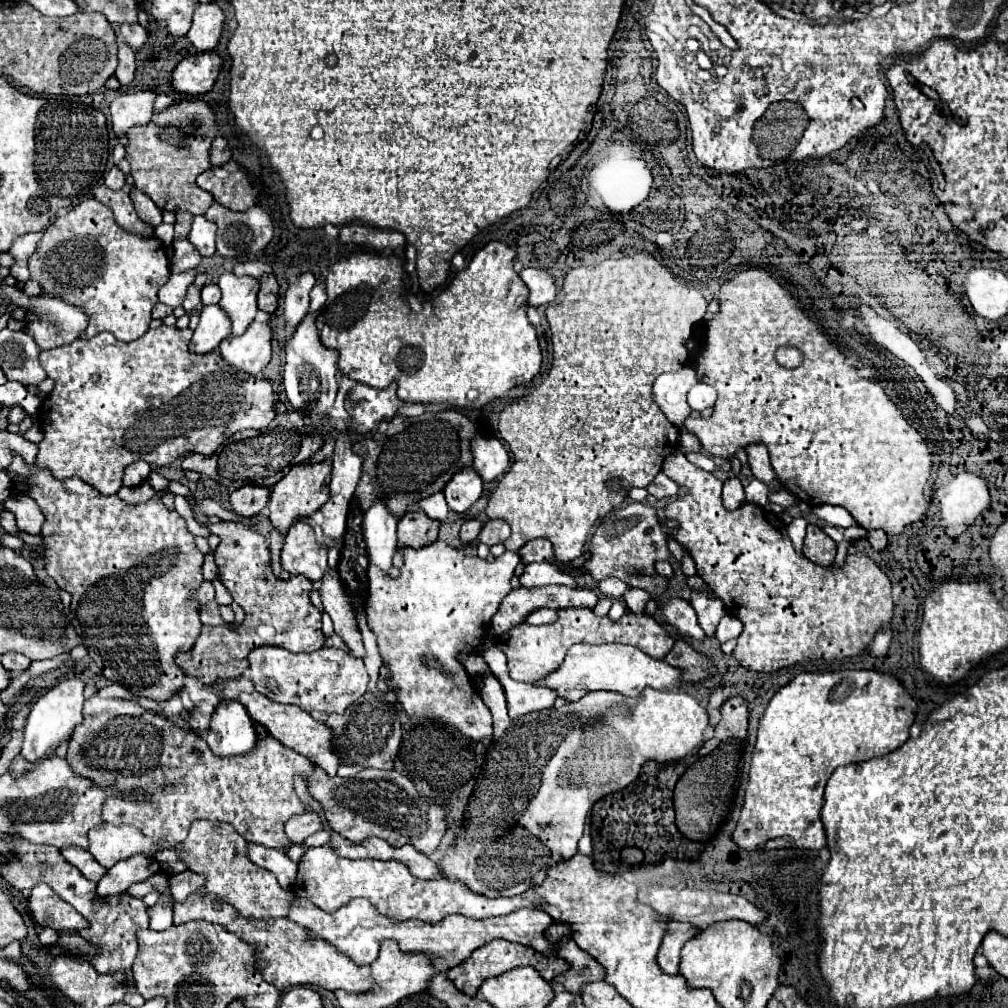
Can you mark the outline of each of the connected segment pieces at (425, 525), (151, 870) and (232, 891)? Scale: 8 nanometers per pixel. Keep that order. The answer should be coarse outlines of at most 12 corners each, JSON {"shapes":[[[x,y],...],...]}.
{"shapes":[[[423,510],[399,522],[399,548],[421,548],[439,534],[439,522]],[[153,856],[117,862],[99,880],[99,896],[121,894],[161,868]],[[195,820],[179,844],[201,890],[241,916],[287,916],[291,888],[247,858],[231,824]]]}

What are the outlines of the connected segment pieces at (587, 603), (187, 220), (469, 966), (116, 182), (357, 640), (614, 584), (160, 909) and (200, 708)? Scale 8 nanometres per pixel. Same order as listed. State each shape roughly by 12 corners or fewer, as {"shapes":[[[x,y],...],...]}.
{"shapes":[[[515,588],[491,620],[501,634],[537,608],[595,608],[587,588]],[[177,212],[175,240],[185,240],[193,224],[193,214]],[[493,940],[447,978],[477,996],[487,978],[533,966],[545,980],[567,970],[529,946]],[[117,166],[109,170],[105,186],[121,190],[125,176]],[[327,570],[319,592],[325,612],[351,654],[363,658],[355,612],[335,570]],[[605,578],[599,592],[609,598],[623,598],[629,586],[621,580]],[[169,884],[159,902],[147,908],[149,928],[173,926],[173,904]],[[199,702],[191,710],[189,726],[195,732],[209,728],[215,706]]]}

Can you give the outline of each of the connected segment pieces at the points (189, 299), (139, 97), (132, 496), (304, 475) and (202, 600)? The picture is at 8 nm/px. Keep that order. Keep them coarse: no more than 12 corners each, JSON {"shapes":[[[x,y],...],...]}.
{"shapes":[[[195,284],[187,288],[183,308],[187,312],[199,306],[199,290]],[[119,94],[111,102],[115,134],[147,124],[157,94]],[[149,482],[123,486],[121,498],[127,502],[147,502],[155,496]],[[331,460],[295,464],[271,490],[283,534],[329,500]],[[203,582],[195,594],[199,606],[215,598],[213,584]]]}

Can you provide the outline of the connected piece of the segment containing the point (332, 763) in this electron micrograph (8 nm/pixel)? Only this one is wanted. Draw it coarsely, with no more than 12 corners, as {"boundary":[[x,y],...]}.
{"boundary":[[247,678],[229,680],[221,700],[241,702],[283,746],[329,776],[341,758],[333,730],[297,706],[261,696]]}

